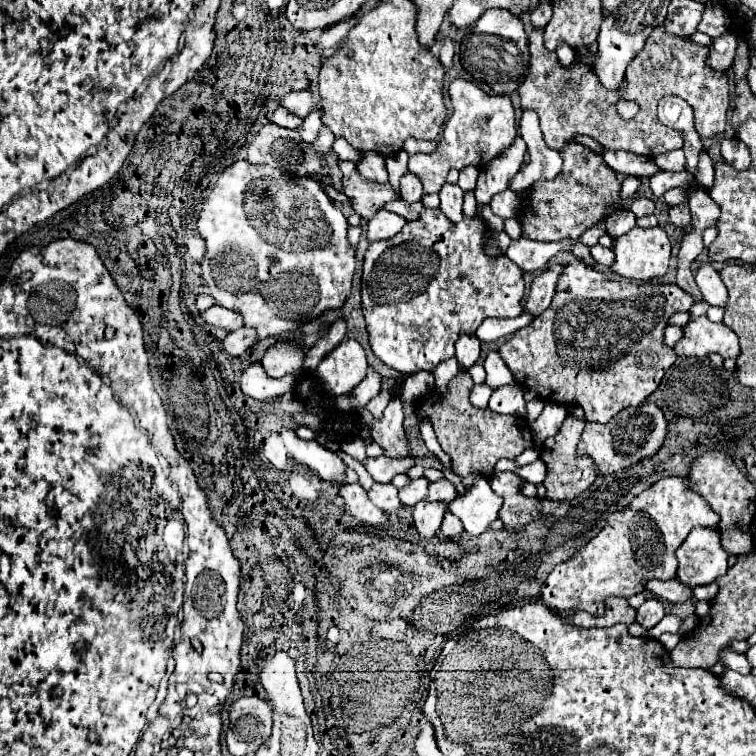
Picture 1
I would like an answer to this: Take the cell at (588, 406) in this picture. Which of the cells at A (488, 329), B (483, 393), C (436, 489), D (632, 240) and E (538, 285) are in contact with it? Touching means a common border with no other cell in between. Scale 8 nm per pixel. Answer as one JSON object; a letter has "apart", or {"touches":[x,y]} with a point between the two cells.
{"A":{"touches":[517,330]},"B":"apart","C":"apart","D":{"touches":[627,279]},"E":{"touches":[554,295]}}

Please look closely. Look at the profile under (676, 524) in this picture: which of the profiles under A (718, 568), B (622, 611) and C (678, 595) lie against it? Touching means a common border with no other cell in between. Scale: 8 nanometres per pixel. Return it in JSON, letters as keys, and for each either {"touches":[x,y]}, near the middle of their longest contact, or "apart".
{"A":{"touches":[684,540]},"B":{"touches":[605,605]},"C":{"touches":[658,579]}}

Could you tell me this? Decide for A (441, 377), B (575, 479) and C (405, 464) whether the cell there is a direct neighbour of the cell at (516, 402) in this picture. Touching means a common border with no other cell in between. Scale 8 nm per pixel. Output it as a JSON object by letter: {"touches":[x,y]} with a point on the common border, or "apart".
{"A":"apart","B":"apart","C":"apart"}

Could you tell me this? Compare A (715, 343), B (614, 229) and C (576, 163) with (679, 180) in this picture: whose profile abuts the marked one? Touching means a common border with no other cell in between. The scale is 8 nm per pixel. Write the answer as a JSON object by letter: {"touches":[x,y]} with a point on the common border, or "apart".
{"A":"apart","B":"apart","C":"apart"}

